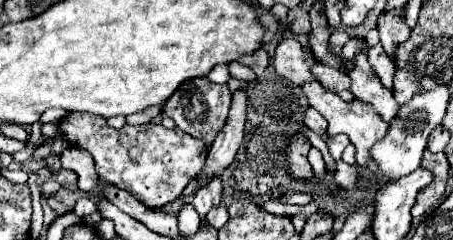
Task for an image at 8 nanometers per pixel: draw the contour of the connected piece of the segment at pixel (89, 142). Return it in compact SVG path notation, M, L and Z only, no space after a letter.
M69 113L59 121L59 135L69 141L69 147L77 147L93 155L101 181L131 193L147 207L163 207L177 199L195 179L207 157L207 145L203 141L181 129L165 129L157 123L113 129L107 125L105 118Z

